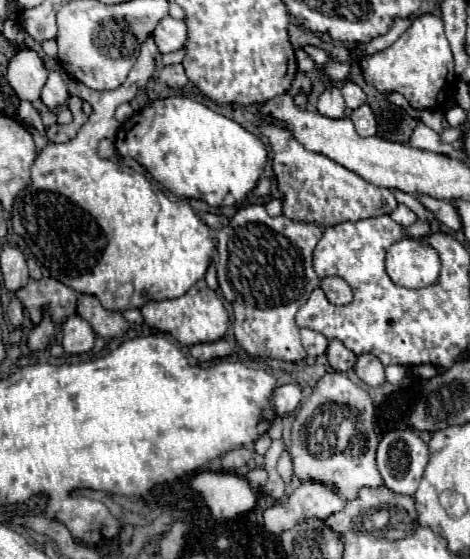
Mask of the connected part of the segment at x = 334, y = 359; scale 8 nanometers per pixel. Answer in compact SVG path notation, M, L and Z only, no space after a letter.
M332 340L332 342L328 344L326 356L328 356L330 366L332 366L336 372L346 372L346 370L350 370L350 368L356 364L356 354L350 352L350 350L348 350L342 342L338 342L338 340Z

